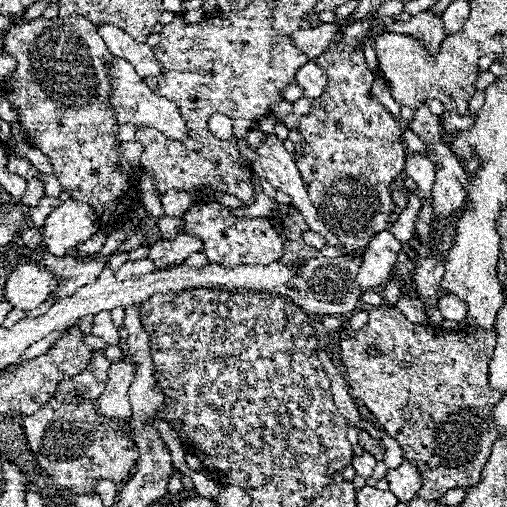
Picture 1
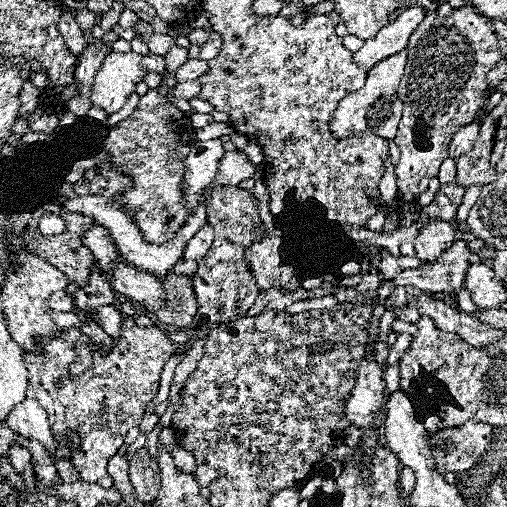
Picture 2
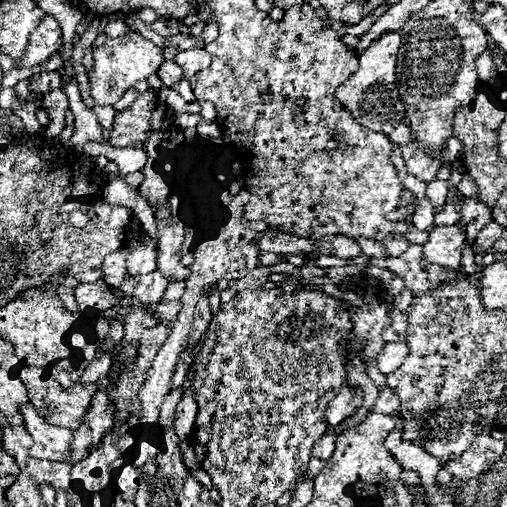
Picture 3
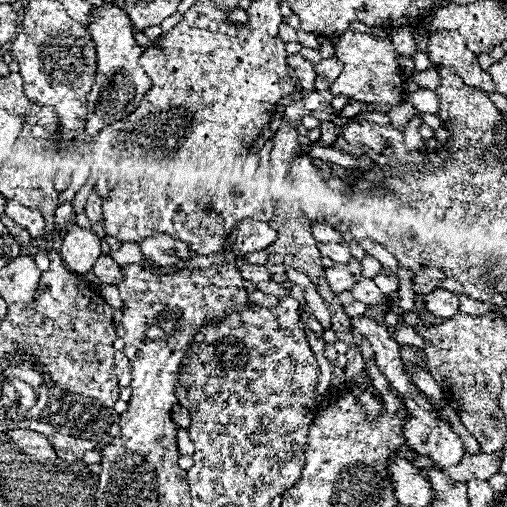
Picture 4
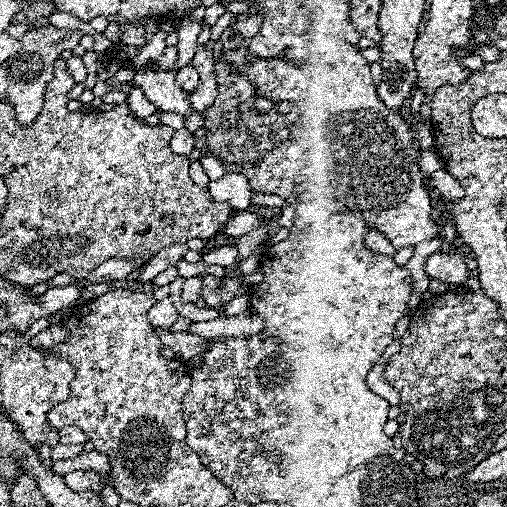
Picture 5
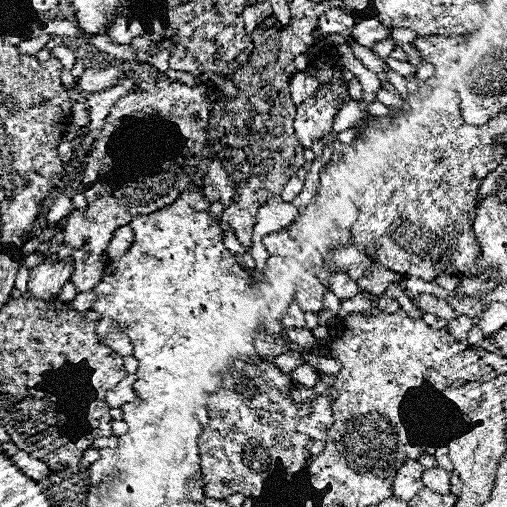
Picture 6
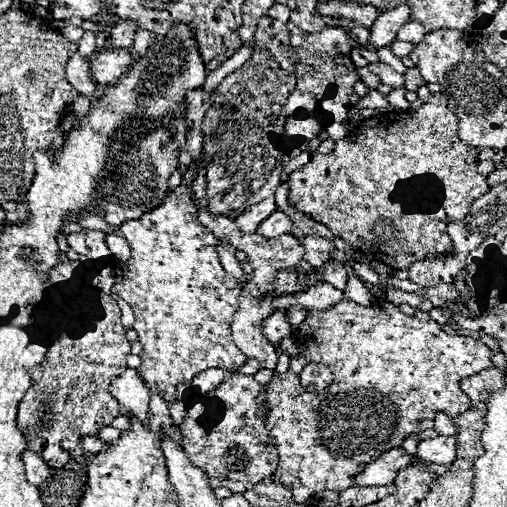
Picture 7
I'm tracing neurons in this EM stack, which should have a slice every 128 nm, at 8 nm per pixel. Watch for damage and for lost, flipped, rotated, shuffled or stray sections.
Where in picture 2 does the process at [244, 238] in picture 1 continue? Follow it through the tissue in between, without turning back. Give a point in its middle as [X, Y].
[272, 263]

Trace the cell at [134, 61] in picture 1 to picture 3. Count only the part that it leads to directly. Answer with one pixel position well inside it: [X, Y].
[393, 19]

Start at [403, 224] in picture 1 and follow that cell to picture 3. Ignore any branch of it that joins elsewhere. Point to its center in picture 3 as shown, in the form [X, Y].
[113, 268]

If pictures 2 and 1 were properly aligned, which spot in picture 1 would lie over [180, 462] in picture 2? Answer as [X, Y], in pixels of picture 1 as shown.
[335, 472]

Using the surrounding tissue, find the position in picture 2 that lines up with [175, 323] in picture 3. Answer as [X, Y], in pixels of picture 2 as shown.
[178, 340]

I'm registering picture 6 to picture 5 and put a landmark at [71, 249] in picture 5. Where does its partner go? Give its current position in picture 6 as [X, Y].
[429, 252]

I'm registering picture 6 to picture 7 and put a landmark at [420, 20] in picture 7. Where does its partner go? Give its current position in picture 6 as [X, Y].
[420, 16]

